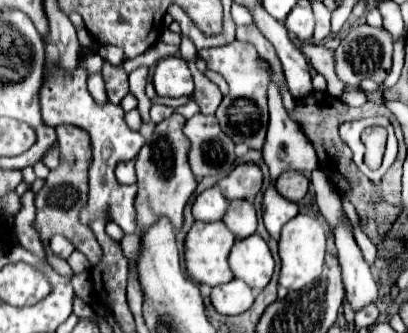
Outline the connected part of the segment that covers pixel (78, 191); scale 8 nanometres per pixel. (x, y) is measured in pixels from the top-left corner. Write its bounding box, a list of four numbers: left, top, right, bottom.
[34,125,102,267]

